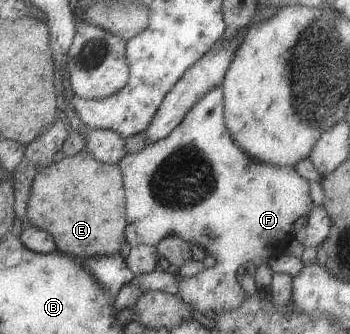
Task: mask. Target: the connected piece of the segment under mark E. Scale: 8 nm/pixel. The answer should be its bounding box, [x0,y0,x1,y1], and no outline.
[27,150,125,260]

